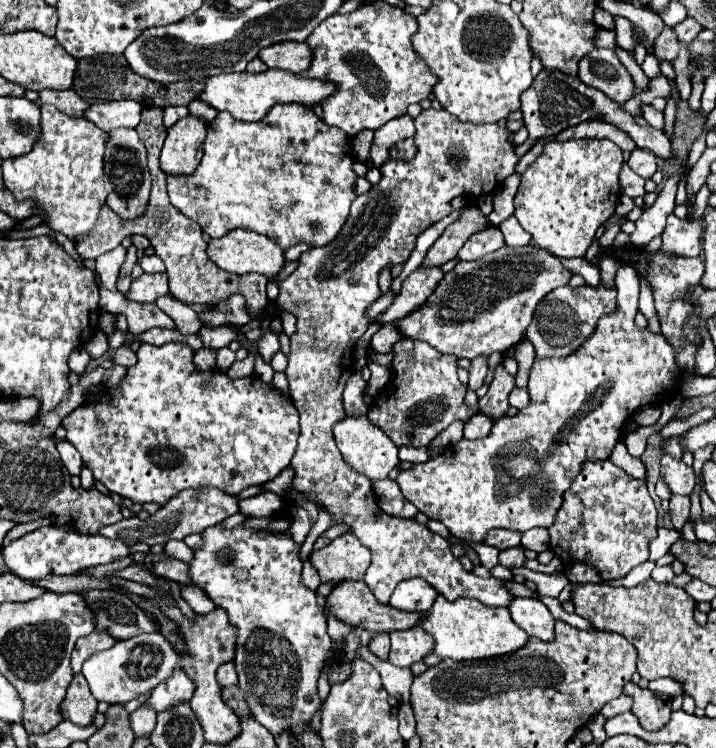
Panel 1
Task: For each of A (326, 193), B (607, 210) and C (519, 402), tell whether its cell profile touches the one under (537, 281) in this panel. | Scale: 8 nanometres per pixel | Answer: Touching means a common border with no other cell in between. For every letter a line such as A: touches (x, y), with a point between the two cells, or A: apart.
A: apart
B: touches (546, 250)
C: apart

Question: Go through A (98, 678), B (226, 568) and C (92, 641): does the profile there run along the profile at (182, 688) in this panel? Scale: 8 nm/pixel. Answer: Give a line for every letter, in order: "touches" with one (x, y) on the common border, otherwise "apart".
A: touches (165, 680)
B: apart
C: apart

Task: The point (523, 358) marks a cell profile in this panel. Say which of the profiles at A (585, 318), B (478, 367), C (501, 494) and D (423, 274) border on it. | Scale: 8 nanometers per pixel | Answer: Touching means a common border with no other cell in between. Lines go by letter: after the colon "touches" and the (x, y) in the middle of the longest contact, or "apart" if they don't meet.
A: touches (532, 346)
B: apart
C: touches (529, 372)
D: apart

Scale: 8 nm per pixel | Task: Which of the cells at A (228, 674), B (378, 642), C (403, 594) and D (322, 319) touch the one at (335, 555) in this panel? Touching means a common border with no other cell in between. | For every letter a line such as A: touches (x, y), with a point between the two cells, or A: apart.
A: apart
B: apart
C: apart
D: touches (367, 549)

